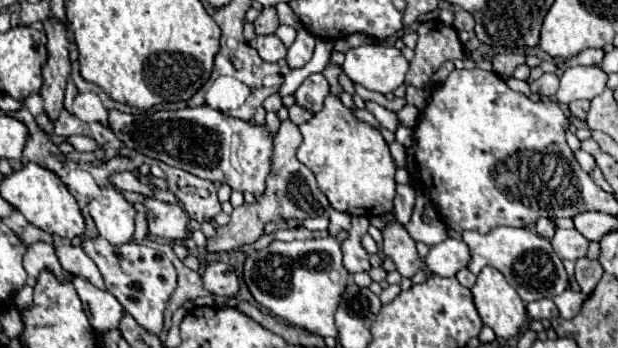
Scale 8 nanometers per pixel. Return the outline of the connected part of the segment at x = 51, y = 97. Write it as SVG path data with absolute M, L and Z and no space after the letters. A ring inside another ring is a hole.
M54 18L46 24L48 36L48 62L44 66L44 84L40 96L44 100L44 114L56 122L62 112L64 88L70 76L70 58L68 58L68 38L66 26L58 24Z

